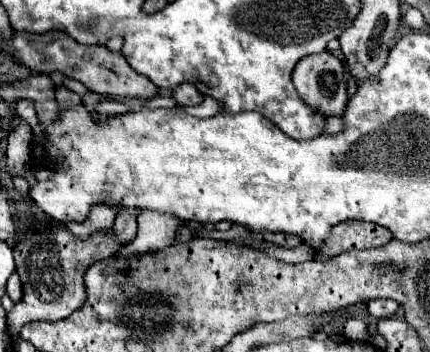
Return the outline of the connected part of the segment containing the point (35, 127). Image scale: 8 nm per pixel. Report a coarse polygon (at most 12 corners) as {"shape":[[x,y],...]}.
{"shape":[[27,99],[16,104],[16,114],[34,134],[42,133],[35,104]]}

